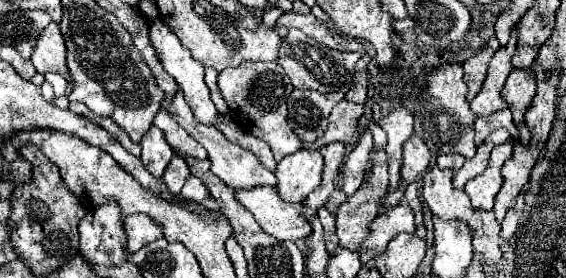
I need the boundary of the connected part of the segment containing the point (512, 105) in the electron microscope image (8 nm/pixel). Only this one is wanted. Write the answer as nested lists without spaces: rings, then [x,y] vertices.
[[[511,70],[511,76],[507,78],[501,96],[509,104],[509,110],[513,112],[513,122],[519,130],[519,142],[523,146],[529,144],[531,132],[525,124],[525,112],[529,110],[533,98],[535,98],[535,76],[531,70]]]

